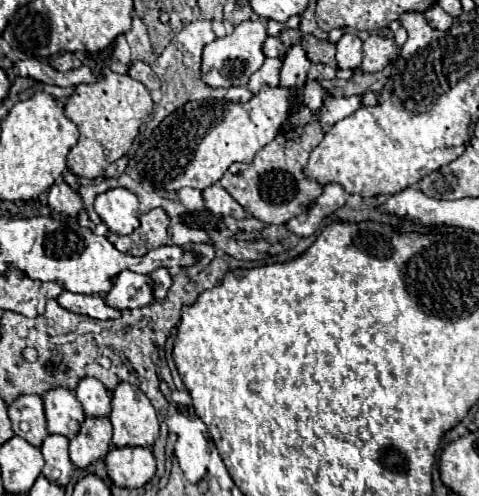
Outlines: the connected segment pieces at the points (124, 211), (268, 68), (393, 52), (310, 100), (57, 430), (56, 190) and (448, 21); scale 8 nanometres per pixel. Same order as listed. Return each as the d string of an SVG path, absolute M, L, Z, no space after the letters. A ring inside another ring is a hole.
M112 188L96 196L94 210L114 234L132 234L138 222L138 198L126 188Z
M266 58L264 64L262 64L262 68L256 70L250 76L248 90L252 94L256 94L262 86L276 86L278 80L280 80L280 68L282 68L282 60L280 58Z
M370 34L364 40L364 58L360 68L364 72L380 72L396 56L398 56L398 46L392 40L388 40L382 34Z
M308 80L306 88L304 88L304 102L312 108L318 110L322 106L322 98L324 98L324 90L316 80Z
M56 388L46 392L42 400L46 410L46 420L48 420L48 426L46 426L48 434L62 434L68 440L76 438L78 428L70 428L70 424L76 422L80 426L84 422L84 412L74 392L66 388Z
M58 182L48 192L48 206L58 214L78 216L82 210L82 198L66 182Z
M434 4L432 8L428 8L428 10L424 12L424 18L426 18L428 24L430 24L432 28L436 28L436 30L448 30L448 28L452 28L452 24L454 24L454 18L448 16L438 4Z

